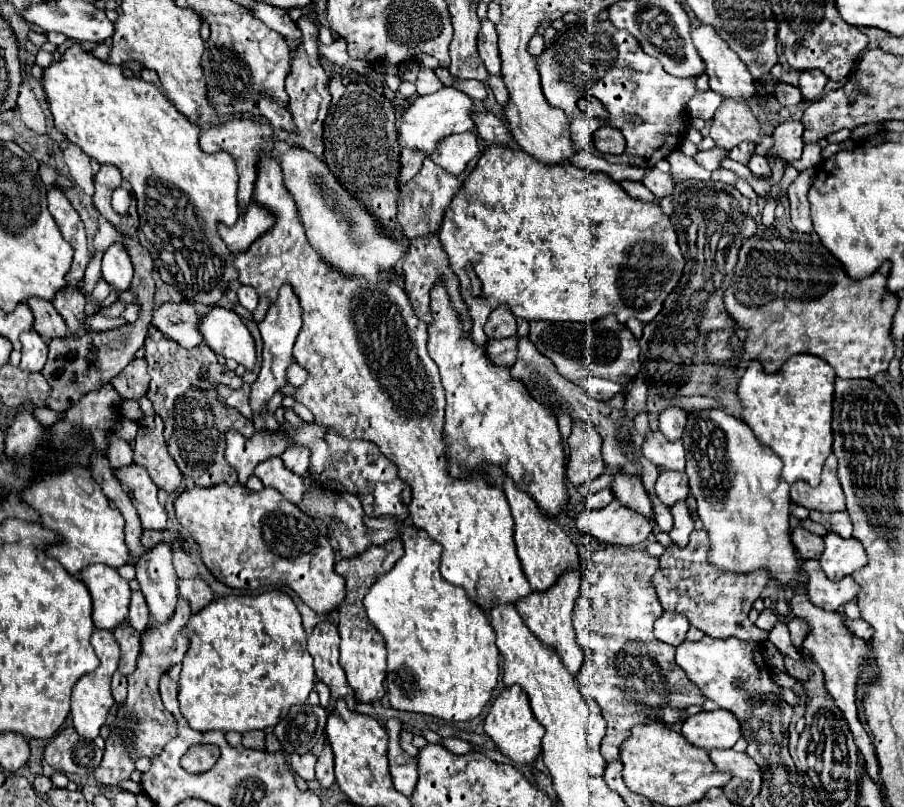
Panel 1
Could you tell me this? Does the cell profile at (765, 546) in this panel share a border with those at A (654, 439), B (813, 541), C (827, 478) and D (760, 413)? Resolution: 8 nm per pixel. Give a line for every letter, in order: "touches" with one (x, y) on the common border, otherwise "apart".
A: touches (685, 455)
B: touches (793, 545)
C: touches (790, 494)
D: touches (769, 447)

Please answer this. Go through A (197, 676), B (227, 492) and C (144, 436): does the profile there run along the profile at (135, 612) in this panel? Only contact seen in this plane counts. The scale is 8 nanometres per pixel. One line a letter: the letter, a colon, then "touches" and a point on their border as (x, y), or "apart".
A: apart
B: apart
C: apart

